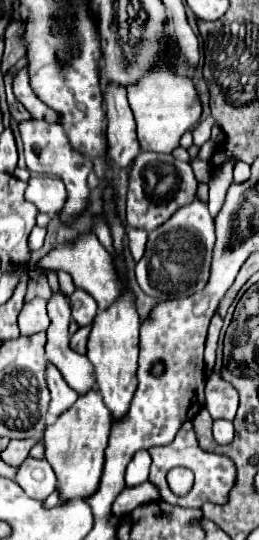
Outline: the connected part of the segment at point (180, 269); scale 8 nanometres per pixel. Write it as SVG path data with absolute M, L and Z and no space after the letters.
M194 198L190 204L178 208L170 220L148 234L148 244L142 260L136 264L136 280L140 288L158 300L184 298L200 292L208 280L208 264L214 244L214 222L208 204Z

